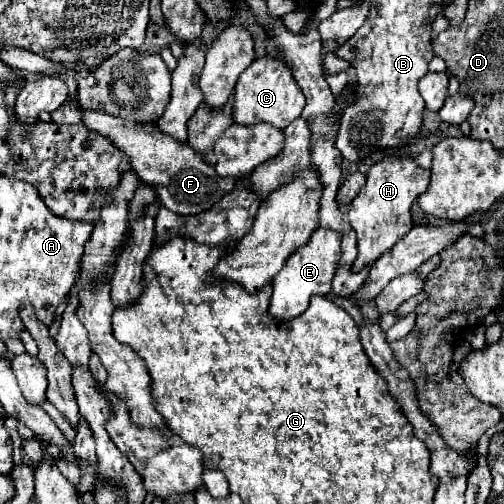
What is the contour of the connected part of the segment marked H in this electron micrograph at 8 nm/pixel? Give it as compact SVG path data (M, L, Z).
M384 158L368 170L364 190L360 190L360 194L352 200L348 210L348 222L358 234L358 258L354 260L352 272L376 262L384 250L390 250L400 238L404 238L404 234L408 234L408 230L412 230L414 222L410 208L414 200L428 188L428 182L430 170L418 168L412 158Z

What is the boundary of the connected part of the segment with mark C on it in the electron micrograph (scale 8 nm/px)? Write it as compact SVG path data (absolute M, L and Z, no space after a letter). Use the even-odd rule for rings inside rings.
M256 58L248 70L240 76L236 90L234 90L234 122L242 126L254 126L254 124L272 124L276 128L286 128L290 122L294 122L302 108L306 104L306 98L302 90L296 86L296 80L292 78L290 68L286 68L282 62L276 62L272 58Z

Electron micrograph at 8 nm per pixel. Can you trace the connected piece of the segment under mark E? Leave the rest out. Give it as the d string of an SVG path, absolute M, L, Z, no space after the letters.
M316 228L314 234L310 236L308 244L304 244L302 248L298 248L292 258L288 258L288 262L284 264L284 268L278 272L278 276L272 280L272 300L268 306L268 312L276 318L276 320L292 320L296 316L300 316L306 308L312 296L316 294L330 294L332 290L332 278L336 272L336 266L340 262L340 232L334 230L324 230L324 228Z

